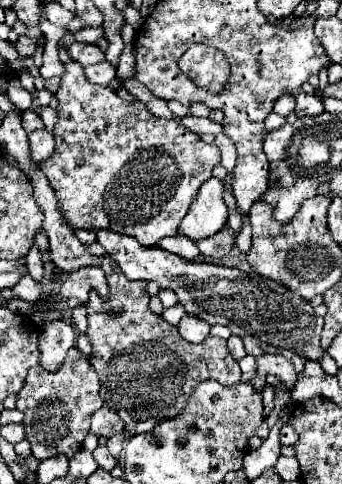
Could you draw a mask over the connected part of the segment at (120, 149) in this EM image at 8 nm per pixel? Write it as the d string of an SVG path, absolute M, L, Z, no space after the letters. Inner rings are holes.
M59 48L59 56L65 64L65 74L61 78L61 86L57 90L57 98L59 98L59 106L57 106L57 114L59 114L59 120L55 122L55 152L41 162L41 168L43 172L47 174L55 194L59 196L59 202L61 202L61 208L65 212L65 218L69 222L69 226L73 228L85 228L85 230L103 230L103 228L109 228L113 232L121 232L121 234L127 234L127 236L133 236L139 244L143 246L155 246L157 240L165 238L165 236L175 236L177 232L177 226L179 222L183 220L183 216L187 214L189 206L195 202L197 198L197 190L199 186L211 178L211 170L221 162L221 154L219 154L219 148L215 144L207 144L203 142L197 134L189 132L187 128L183 128L181 124L177 124L175 120L163 120L163 118L155 118L147 106L143 102L137 102L137 100L131 100L131 102L125 102L121 100L109 86L95 86L91 84L85 76L83 76L83 68L81 64L75 64L73 60L67 60L67 50L65 48Z

